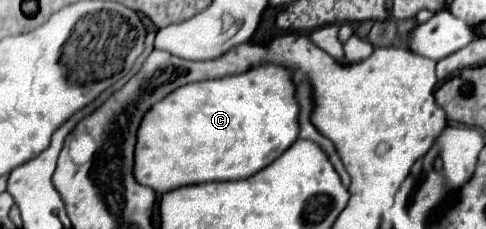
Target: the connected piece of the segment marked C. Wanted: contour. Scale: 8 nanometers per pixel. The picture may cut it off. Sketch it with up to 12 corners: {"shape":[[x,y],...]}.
{"shape":[[293,73],[189,83],[143,117],[135,179],[245,179],[299,137]]}

